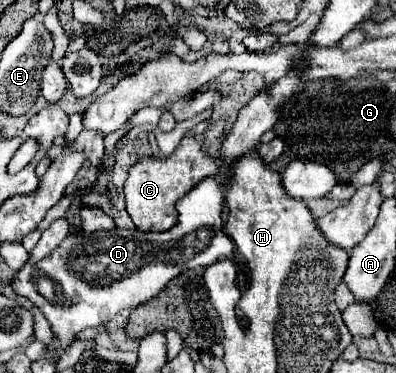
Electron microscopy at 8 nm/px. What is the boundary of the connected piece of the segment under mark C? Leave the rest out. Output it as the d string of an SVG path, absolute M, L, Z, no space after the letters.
M184 137L166 159L142 157L128 169L124 183L126 211L140 231L166 231L176 223L176 201L184 197L198 181L216 173L216 159L210 157L194 137Z

